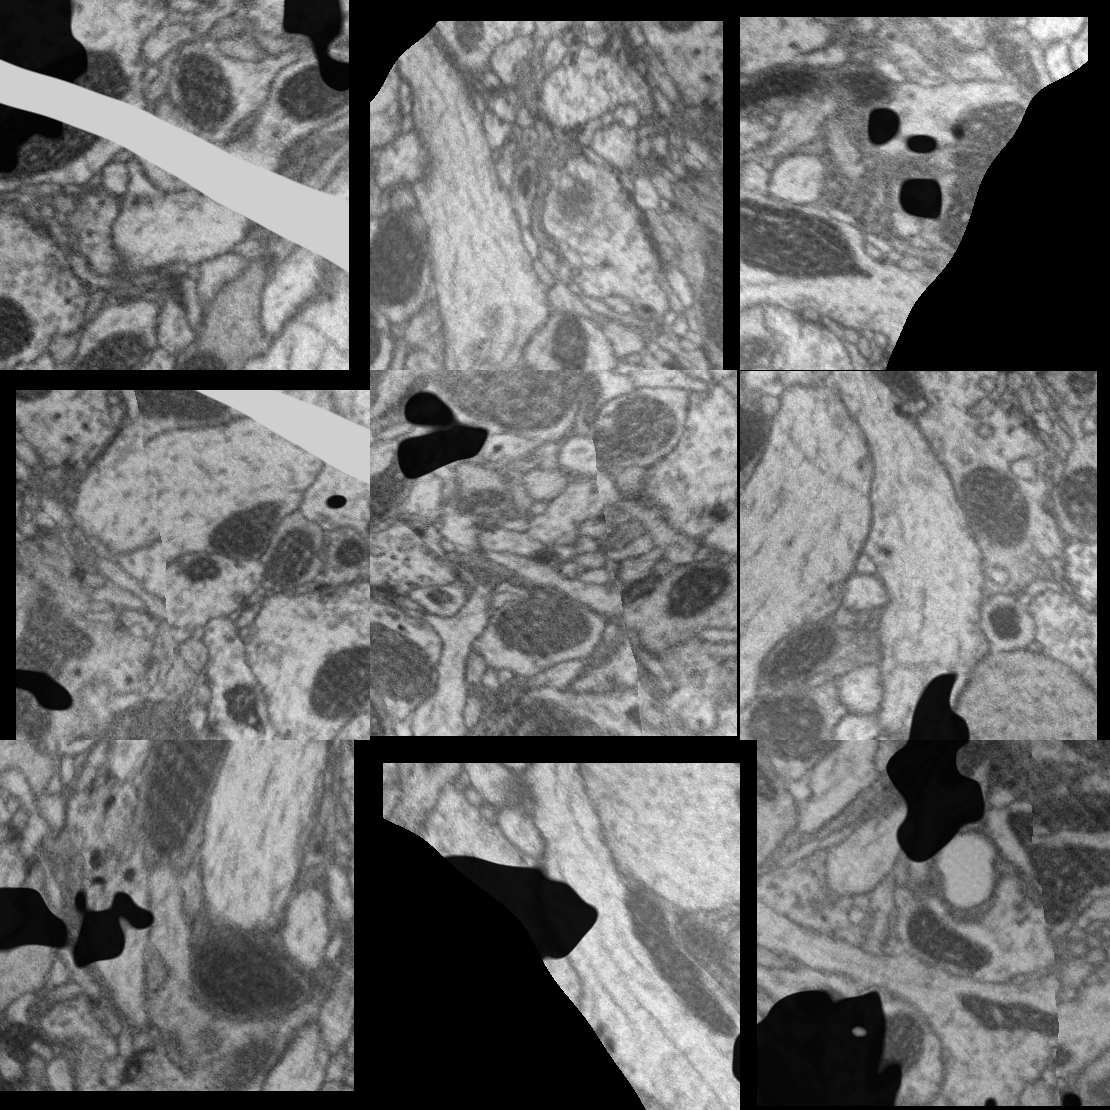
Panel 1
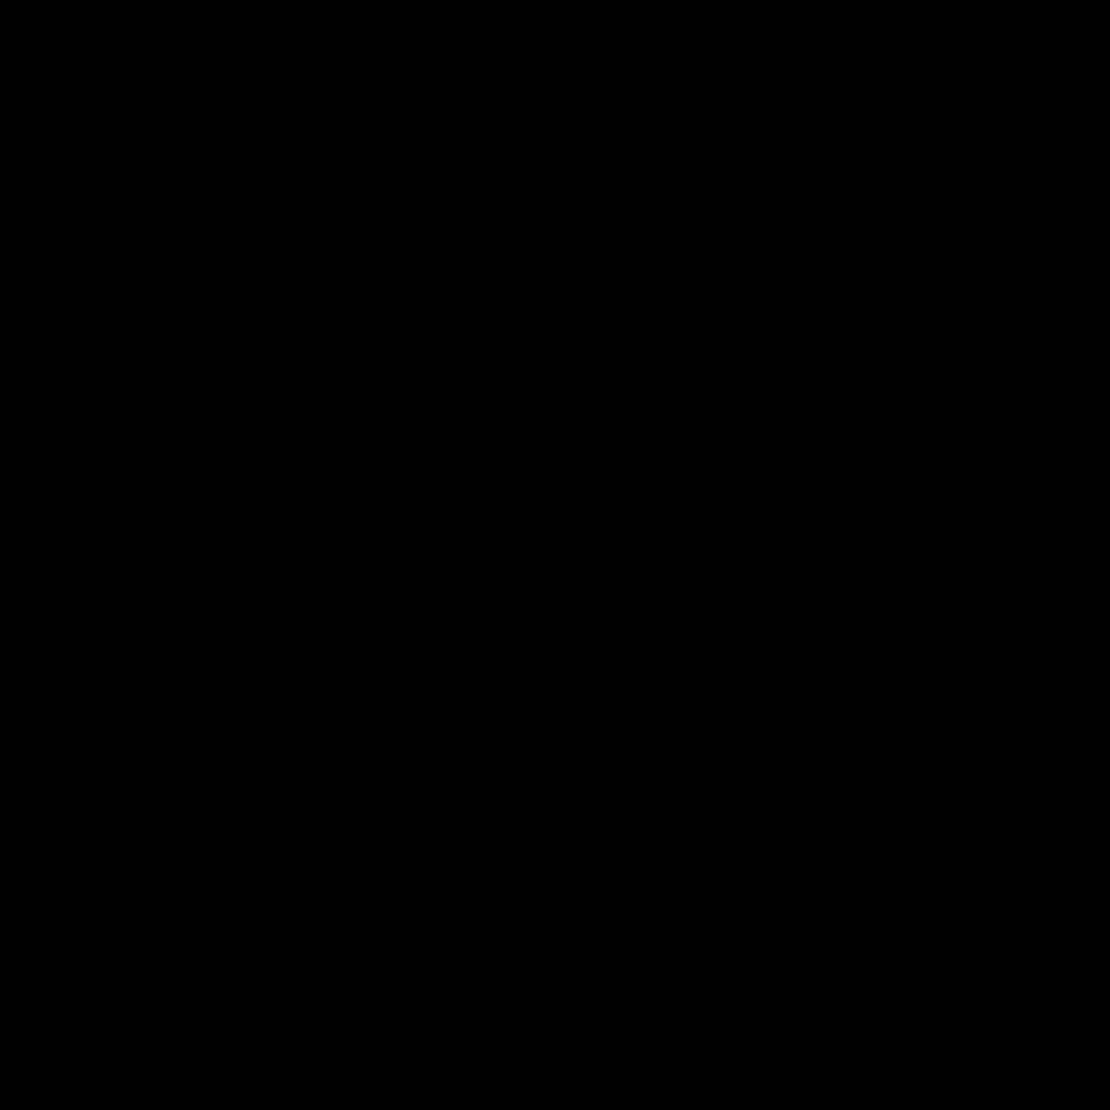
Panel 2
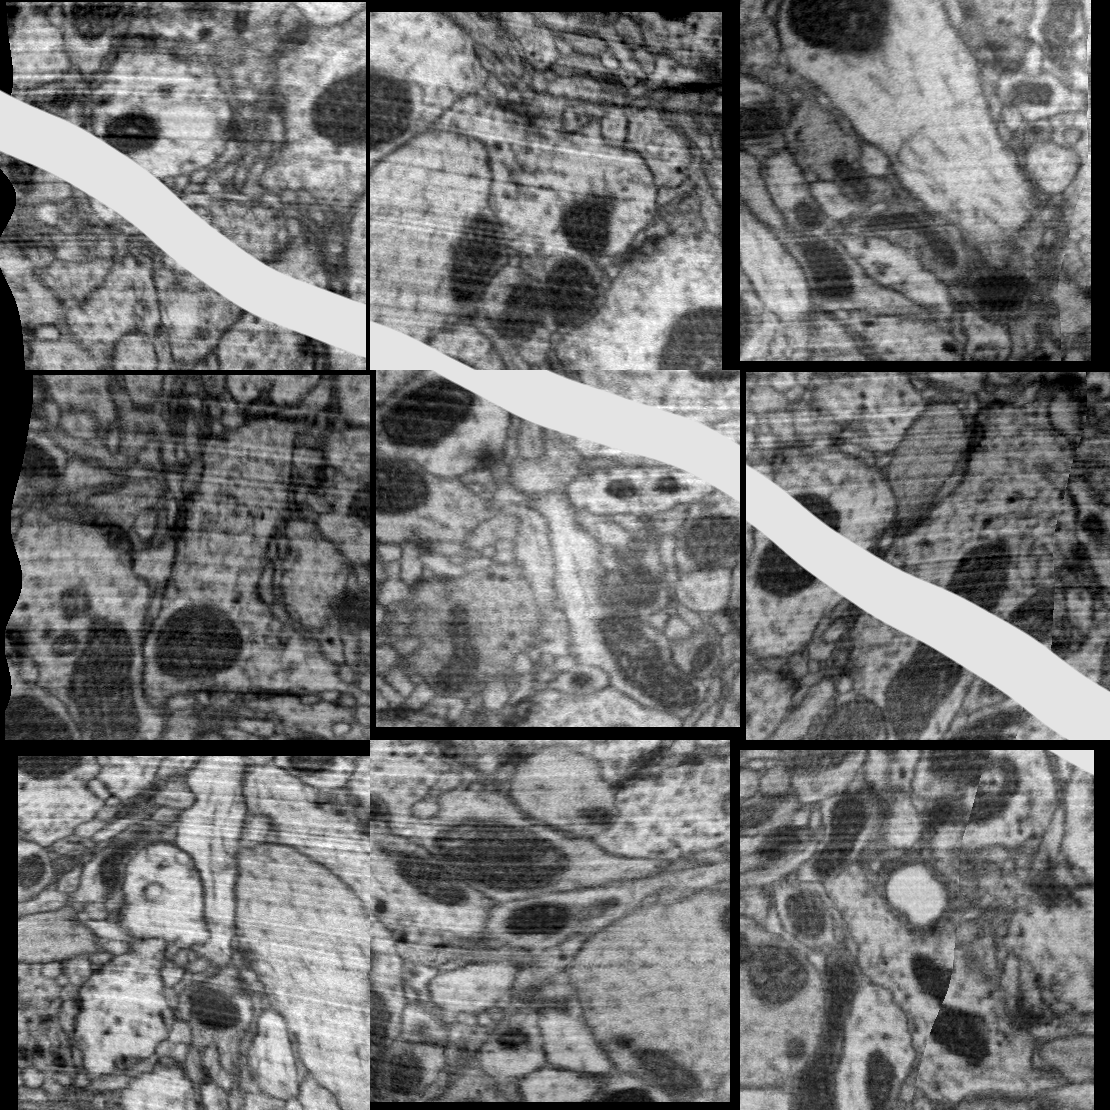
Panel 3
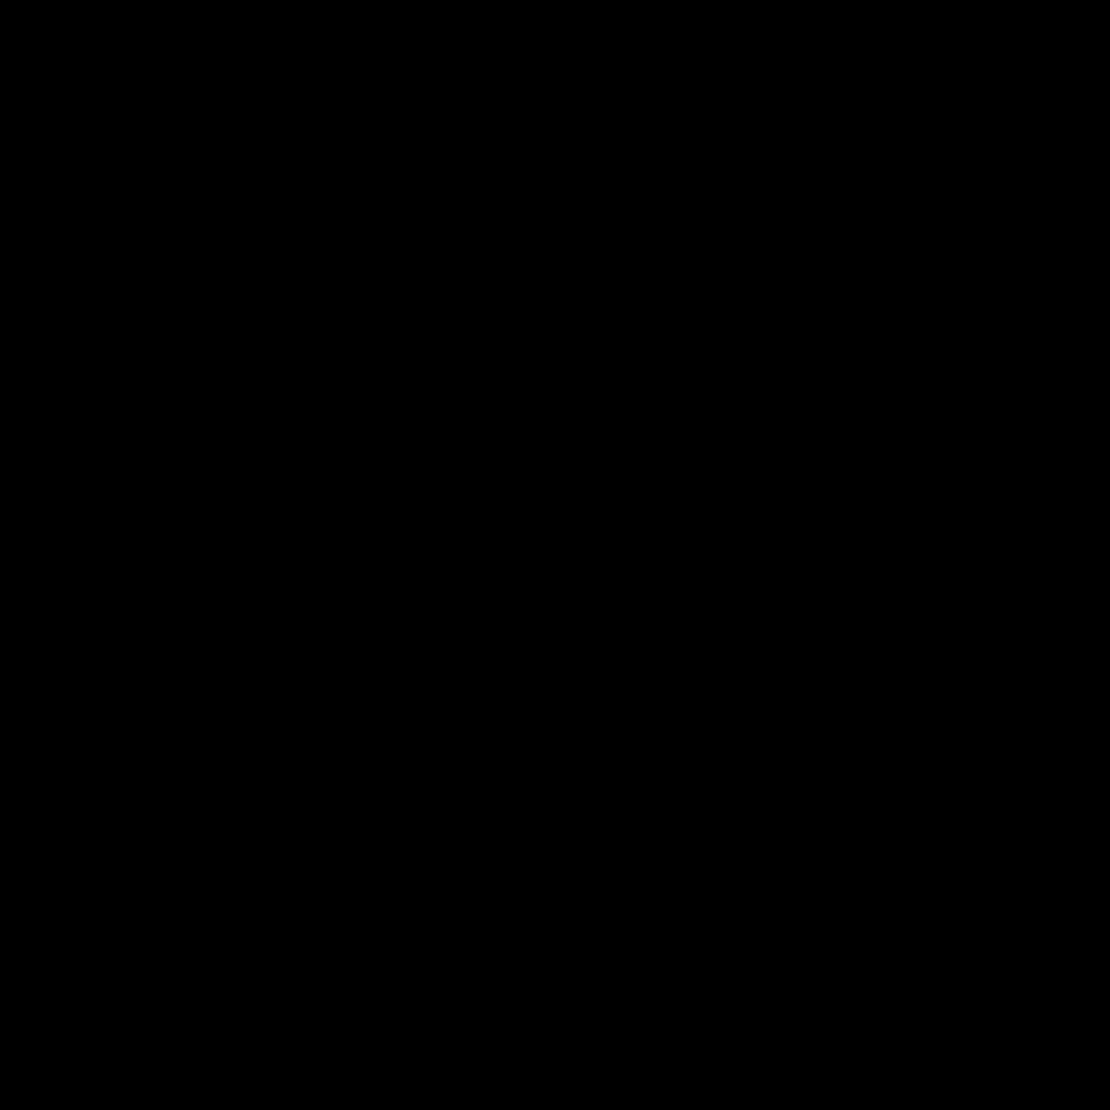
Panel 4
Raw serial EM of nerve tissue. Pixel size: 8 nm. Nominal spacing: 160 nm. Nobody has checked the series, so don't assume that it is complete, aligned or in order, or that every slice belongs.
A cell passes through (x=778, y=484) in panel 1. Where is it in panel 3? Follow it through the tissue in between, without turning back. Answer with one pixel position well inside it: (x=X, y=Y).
(x=346, y=990)

